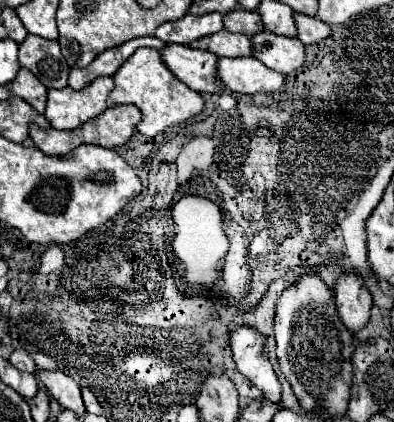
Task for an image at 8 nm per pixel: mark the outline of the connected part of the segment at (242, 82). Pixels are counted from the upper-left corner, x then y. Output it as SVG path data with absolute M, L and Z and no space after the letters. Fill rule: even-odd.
M222 57L216 65L216 77L222 87L234 93L276 91L284 85L284 75L268 69L254 57Z

